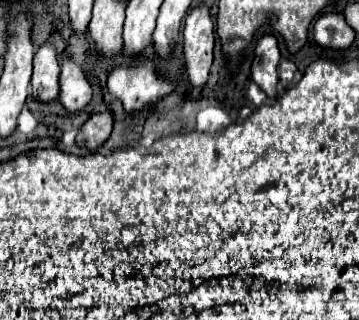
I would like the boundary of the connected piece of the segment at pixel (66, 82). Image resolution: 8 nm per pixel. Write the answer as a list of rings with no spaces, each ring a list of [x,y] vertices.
[[[62,58],[62,72],[60,72],[60,102],[68,112],[82,110],[92,98],[92,88],[86,80],[86,74],[80,64],[72,58]]]

